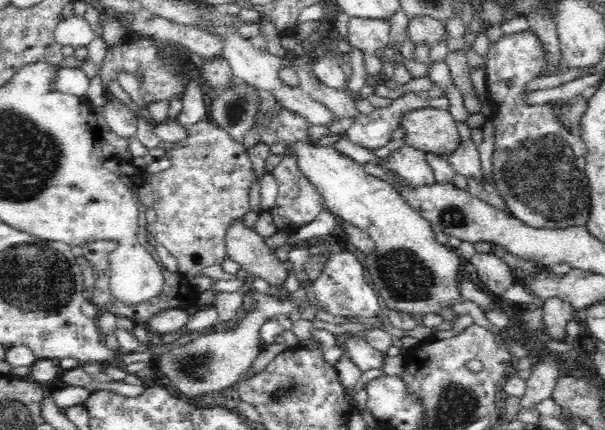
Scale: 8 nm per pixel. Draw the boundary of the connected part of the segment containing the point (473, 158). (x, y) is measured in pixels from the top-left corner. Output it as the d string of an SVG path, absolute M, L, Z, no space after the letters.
M456 121L456 127L458 127L460 133L460 145L454 153L446 155L446 158L448 158L456 173L480 182L484 179L484 171L480 166L478 145L472 141L471 128L461 121Z

